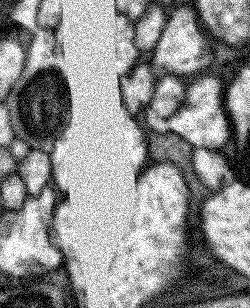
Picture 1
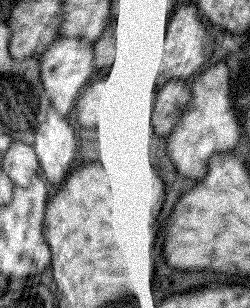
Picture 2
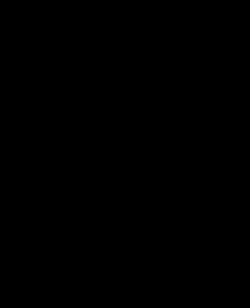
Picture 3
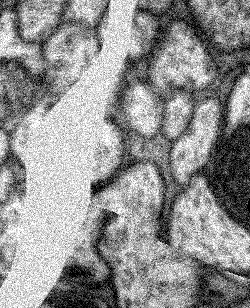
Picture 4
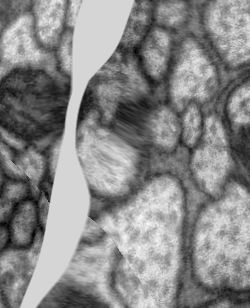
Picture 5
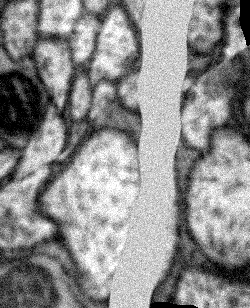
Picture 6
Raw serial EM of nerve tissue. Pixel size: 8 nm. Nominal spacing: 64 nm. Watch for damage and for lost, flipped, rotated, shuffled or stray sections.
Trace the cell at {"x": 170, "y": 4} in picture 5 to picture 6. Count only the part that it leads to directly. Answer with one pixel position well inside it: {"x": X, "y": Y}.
{"x": 97, "y": 0}

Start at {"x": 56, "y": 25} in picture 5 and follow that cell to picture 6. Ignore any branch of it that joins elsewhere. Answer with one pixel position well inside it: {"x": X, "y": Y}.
{"x": 18, "y": 19}

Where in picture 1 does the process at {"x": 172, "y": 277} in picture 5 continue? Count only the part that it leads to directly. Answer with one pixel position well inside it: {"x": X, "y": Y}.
{"x": 139, "y": 230}

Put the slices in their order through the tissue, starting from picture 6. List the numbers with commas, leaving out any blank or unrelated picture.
6, 2, 1, 4, 5

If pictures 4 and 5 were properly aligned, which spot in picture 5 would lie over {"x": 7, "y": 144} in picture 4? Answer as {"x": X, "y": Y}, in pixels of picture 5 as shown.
{"x": 44, "y": 166}

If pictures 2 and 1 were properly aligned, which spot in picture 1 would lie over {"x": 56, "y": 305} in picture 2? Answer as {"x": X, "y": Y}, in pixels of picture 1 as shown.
{"x": 73, "y": 303}

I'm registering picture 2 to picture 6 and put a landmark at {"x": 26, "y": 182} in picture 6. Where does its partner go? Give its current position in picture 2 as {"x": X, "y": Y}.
{"x": 32, "y": 195}

